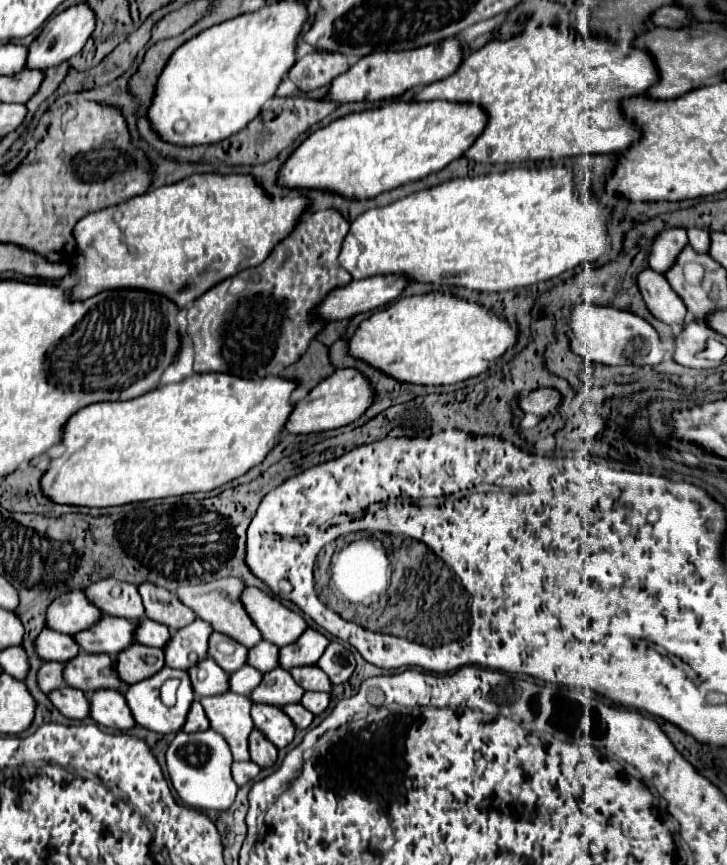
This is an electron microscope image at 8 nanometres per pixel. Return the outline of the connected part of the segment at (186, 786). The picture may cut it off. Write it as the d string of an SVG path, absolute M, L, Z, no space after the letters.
M213 729L201 733L179 731L167 749L167 771L179 797L195 809L229 809L235 801L237 785L231 777L231 751L225 739Z

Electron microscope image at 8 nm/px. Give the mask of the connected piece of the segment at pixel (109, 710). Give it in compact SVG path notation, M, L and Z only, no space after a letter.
M113 689L93 691L89 695L89 709L91 709L89 715L99 725L119 729L119 731L127 731L135 725L133 715L121 691L113 691Z

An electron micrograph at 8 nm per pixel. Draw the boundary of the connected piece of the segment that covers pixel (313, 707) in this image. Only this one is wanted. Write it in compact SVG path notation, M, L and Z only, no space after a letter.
M309 691L309 693L305 693L303 697L301 697L301 705L307 709L307 711L311 711L313 715L319 715L319 713L323 713L325 709L327 709L327 705L329 705L329 693L313 693L313 691Z

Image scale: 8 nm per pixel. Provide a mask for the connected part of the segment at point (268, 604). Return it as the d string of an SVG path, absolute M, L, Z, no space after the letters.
M247 587L241 593L241 599L247 615L259 627L261 637L277 647L293 643L307 629L307 623L303 621L301 615L293 613L291 609L281 605L275 597L255 587Z

